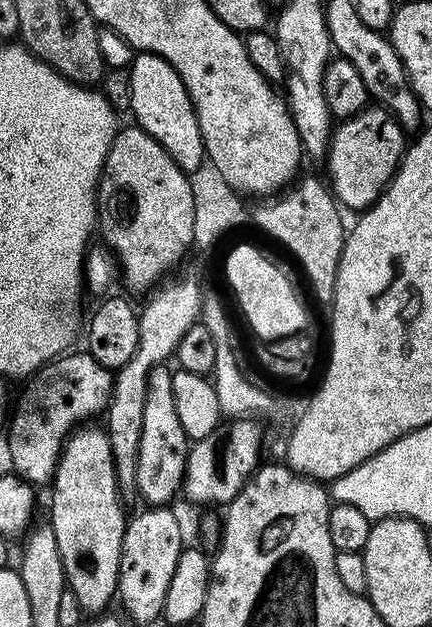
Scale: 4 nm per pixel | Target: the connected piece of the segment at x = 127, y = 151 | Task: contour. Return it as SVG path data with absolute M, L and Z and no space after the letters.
M130 125L130 127L120 128L116 138L113 139L112 147L108 151L108 157L105 158L104 169L101 171L101 179L98 183L98 222L99 229L103 231L105 244L117 258L118 264L122 271L122 280L125 279L126 285L135 291L152 290L159 282L162 282L167 274L185 255L190 251L194 239L195 223L195 202L193 200L193 191L190 176L175 165L171 160L170 154L150 134L141 127Z

